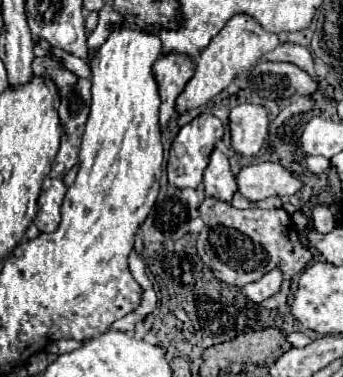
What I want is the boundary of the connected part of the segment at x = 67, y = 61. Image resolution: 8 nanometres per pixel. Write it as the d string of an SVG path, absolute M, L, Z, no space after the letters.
M47 43L45 47L47 47L47 49L51 49L55 55L59 55L59 57L61 57L61 61L63 61L63 65L65 65L71 73L75 73L77 77L85 77L85 79L89 79L91 69L89 69L87 61L83 61L83 59L79 59L79 57L71 55L71 53L65 53L65 51L61 51L61 49L53 49L53 47L49 47L49 43Z

